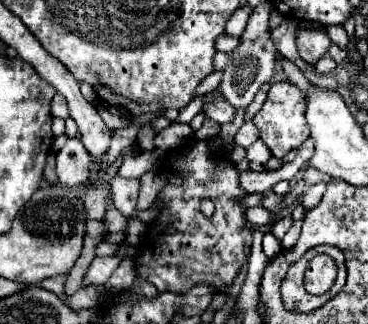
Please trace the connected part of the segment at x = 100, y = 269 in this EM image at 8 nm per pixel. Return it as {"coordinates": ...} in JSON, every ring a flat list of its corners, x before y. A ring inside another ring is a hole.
{"coordinates":[[111,256,111,258,95,258,89,266,89,270,83,276,83,286,101,286,109,280,109,276,115,272,119,266,121,256]]}

